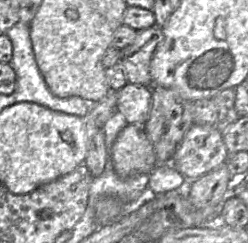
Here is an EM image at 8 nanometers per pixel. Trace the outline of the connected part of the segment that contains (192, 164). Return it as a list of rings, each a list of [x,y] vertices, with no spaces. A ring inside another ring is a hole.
[[[193,124],[186,132],[172,157],[172,165],[188,182],[193,182],[225,163],[231,154],[216,126]]]

